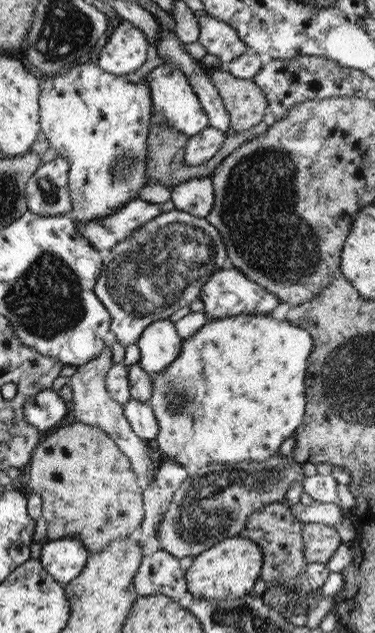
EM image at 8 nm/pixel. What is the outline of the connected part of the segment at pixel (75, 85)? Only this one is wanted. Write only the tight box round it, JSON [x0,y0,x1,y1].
[40,61,153,222]

